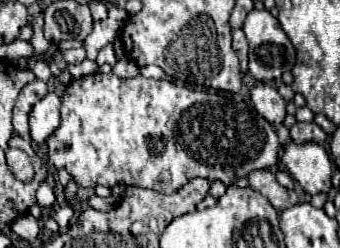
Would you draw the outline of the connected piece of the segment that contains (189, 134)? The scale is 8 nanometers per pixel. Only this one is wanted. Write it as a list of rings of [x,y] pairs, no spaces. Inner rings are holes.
[[[102,72],[76,78],[66,86],[62,96],[60,126],[48,138],[46,146],[48,160],[56,168],[68,170],[80,186],[94,188],[98,184],[114,186],[122,182],[126,186],[150,188],[160,194],[174,194],[196,176],[208,178],[210,182],[222,180],[230,186],[238,178],[248,176],[252,170],[274,166],[282,148],[274,126],[242,100],[236,102],[216,90],[188,90],[170,80],[142,78],[140,74],[124,80]]]

